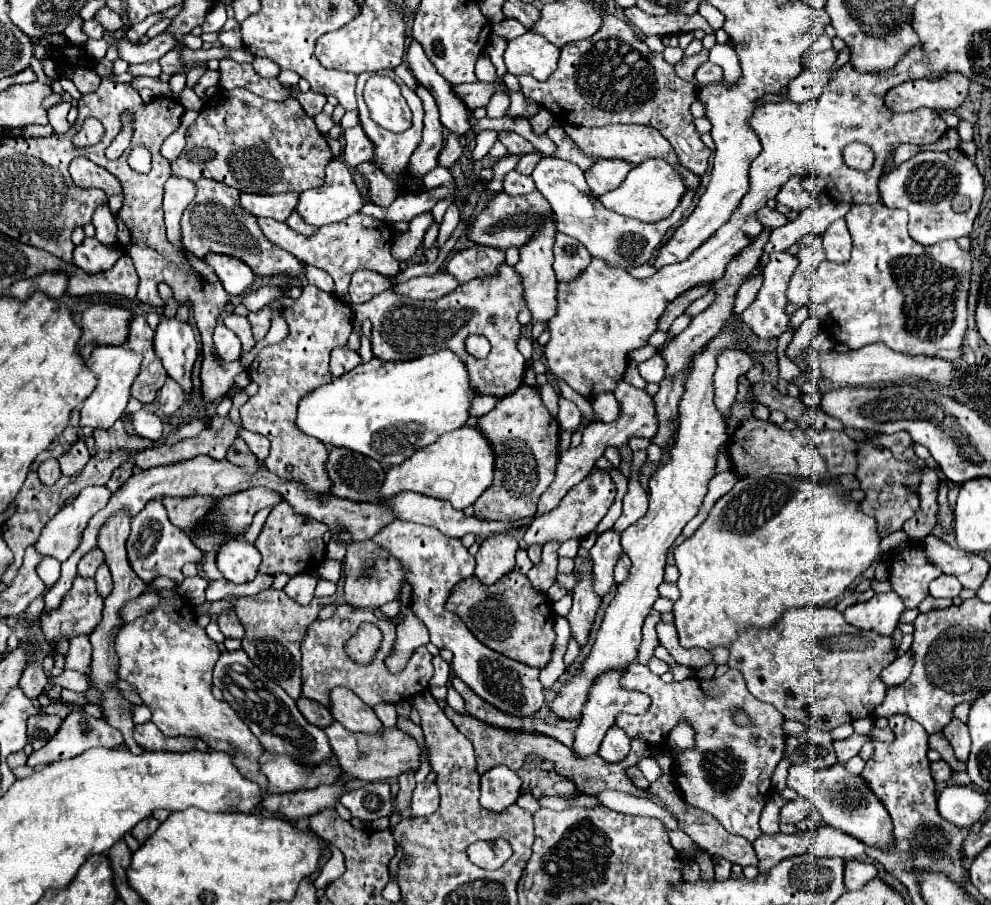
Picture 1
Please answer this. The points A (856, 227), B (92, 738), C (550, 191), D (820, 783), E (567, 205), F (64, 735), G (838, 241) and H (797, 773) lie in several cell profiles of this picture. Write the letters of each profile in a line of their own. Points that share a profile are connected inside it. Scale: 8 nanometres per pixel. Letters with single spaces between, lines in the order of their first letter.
A
B F
C E
D H
G

